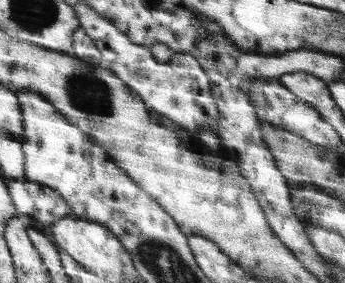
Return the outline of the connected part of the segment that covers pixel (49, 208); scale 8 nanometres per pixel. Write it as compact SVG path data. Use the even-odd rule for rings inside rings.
M28 180L25 187L34 202L33 219L44 226L51 227L58 219L71 215L71 209L65 199L51 187Z

